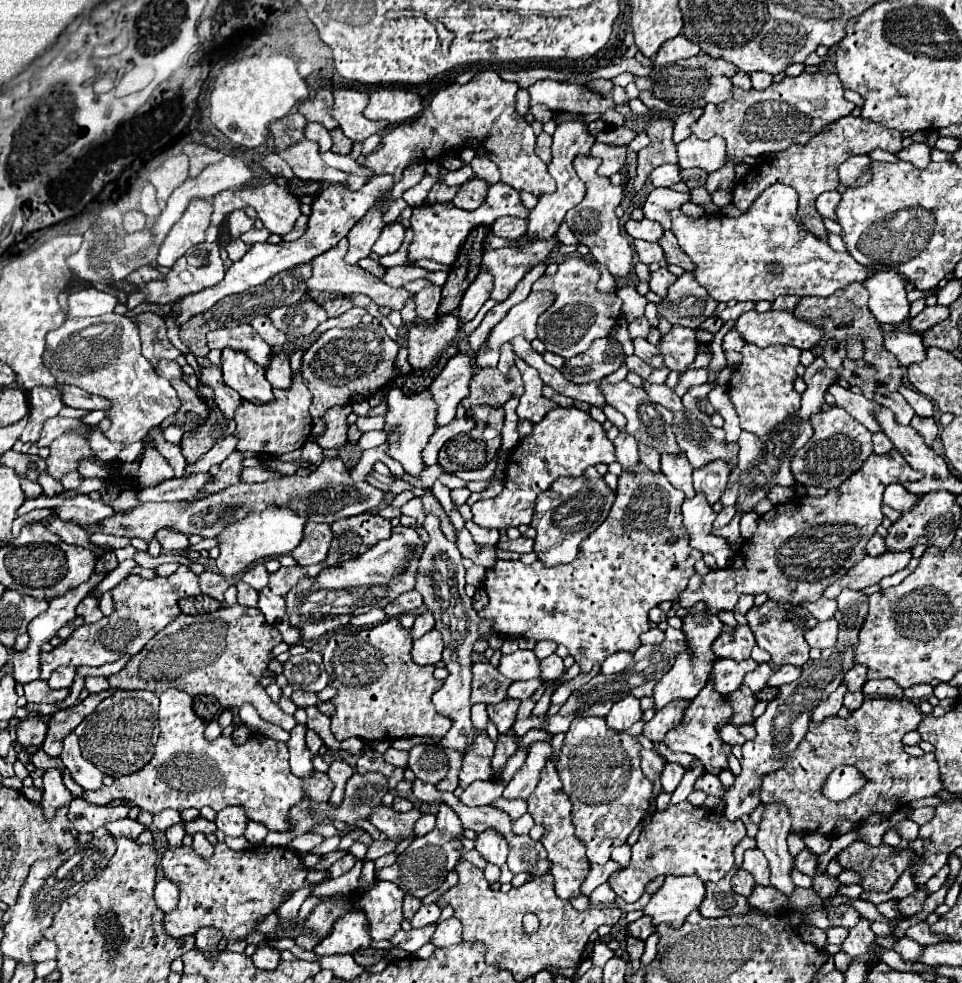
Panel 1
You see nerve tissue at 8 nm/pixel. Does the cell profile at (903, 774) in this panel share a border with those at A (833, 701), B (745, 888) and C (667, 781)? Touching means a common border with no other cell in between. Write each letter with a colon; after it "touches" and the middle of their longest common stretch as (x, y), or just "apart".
A: touches (823, 720)
B: apart
C: apart

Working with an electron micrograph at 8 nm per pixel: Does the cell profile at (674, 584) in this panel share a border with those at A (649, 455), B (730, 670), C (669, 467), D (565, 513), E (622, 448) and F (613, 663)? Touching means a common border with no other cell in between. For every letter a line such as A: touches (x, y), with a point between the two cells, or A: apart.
A: touches (649, 469)
B: apart
C: touches (673, 485)
D: touches (583, 540)
E: touches (632, 469)
F: touches (613, 653)

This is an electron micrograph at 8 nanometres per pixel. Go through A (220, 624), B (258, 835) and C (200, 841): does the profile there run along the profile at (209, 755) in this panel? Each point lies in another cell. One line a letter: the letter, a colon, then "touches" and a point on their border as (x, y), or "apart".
A: touches (177, 689)
B: touches (260, 822)
C: apart

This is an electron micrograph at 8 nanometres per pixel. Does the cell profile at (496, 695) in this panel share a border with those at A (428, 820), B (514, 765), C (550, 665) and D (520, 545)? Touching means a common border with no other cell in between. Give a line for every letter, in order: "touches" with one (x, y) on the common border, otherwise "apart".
A: apart
B: apart
C: apart
D: apart

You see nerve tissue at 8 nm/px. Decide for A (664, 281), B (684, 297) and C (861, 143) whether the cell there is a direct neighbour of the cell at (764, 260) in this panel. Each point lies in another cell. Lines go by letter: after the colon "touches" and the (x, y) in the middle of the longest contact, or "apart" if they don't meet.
A: apart
B: touches (696, 281)
C: touches (796, 208)

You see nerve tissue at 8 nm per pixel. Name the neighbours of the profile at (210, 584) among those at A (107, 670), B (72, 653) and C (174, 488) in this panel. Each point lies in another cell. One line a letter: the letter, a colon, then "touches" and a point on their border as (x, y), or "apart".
A: apart
B: touches (199, 584)
C: apart

